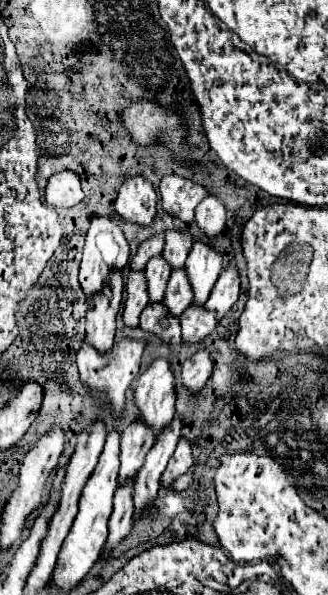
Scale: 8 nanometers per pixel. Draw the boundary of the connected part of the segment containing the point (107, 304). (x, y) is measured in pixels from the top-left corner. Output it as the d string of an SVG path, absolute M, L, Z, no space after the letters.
M115 271L111 279L107 279L107 287L103 287L103 295L95 295L95 299L87 299L87 337L99 351L109 351L115 339L115 317L119 311L123 293L123 271Z

